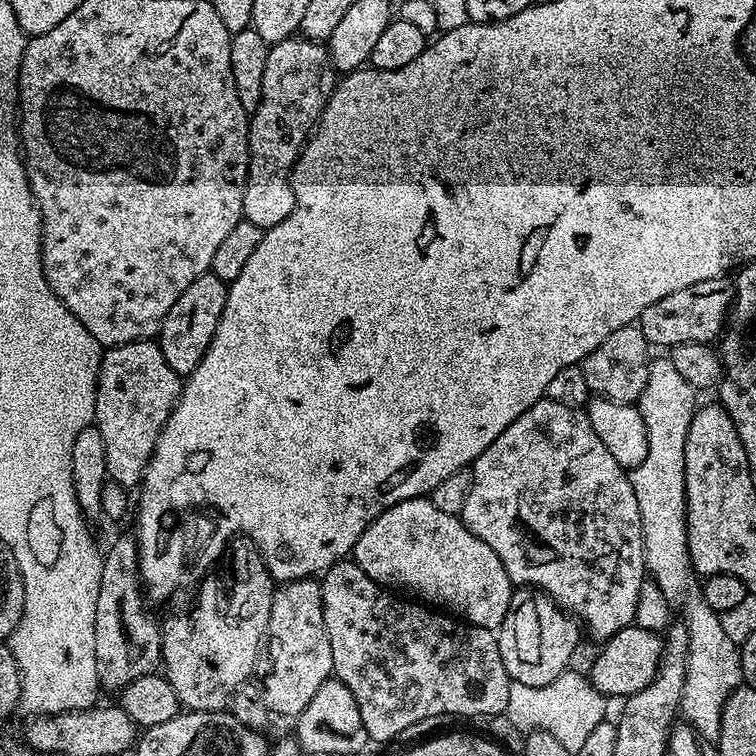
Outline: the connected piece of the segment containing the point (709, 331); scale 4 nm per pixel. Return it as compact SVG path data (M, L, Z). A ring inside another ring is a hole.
M724 276L706 278L706 282L682 286L682 290L674 290L674 294L666 294L666 298L658 298L658 302L646 306L646 310L642 310L638 326L652 346L671 346L686 342L706 344L715 341L723 333L732 307L733 295L734 284L731 279Z

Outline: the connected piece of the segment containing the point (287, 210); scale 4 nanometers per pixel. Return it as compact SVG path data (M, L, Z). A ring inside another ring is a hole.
M293 38L269 47L266 71L262 73L262 102L258 102L258 110L250 113L248 121L248 177L242 194L242 210L243 219L254 222L254 226L265 230L278 226L282 218L290 218L290 214L296 209L292 168L319 122L330 94L336 89L337 79L338 73L332 67L332 59L323 43Z

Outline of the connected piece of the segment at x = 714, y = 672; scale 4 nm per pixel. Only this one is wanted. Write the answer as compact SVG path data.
M660 358L660 360L653 359L649 363L646 386L638 401L640 413L646 422L648 449L646 458L642 458L637 468L631 469L630 479L634 498L638 498L640 516L643 518L644 562L647 571L654 577L662 594L668 599L669 605L676 607L677 604L678 607L684 608L682 622L688 630L688 657L686 658L686 678L680 699L680 712L701 736L716 738L720 734L724 704L742 681L740 679L740 649L730 638L721 613L715 612L706 603L701 581L693 569L692 559L688 553L688 521L684 502L684 447L686 446L686 430L690 430L692 415L696 413L698 407L696 396L698 396L697 389L692 388L690 382L682 378L682 374L678 374L674 362Z

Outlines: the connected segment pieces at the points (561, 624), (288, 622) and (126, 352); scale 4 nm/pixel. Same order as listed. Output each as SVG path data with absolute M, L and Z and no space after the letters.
M520 586L510 598L506 618L498 629L502 662L511 681L542 687L554 682L570 668L572 655L580 644L582 628L575 616L558 607L541 589Z
M319 579L285 580L273 591L266 637L266 660L267 656L268 665L264 668L264 677L258 680L264 705L269 713L275 715L277 712L278 715L289 718L300 716L310 703L310 698L314 698L318 686L322 686L322 682L326 682L333 675L330 638L326 638L326 626L322 618L322 590Z
M151 339L103 349L96 383L94 426L102 434L102 442L106 445L109 480L126 490L135 489L143 481L158 434L174 410L181 387L182 377L170 370L170 362L162 358L159 343Z

